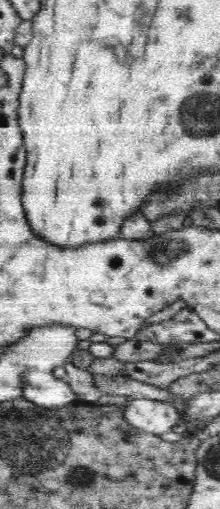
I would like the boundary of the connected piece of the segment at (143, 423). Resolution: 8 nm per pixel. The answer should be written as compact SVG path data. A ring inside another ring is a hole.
M133 398L122 407L121 413L130 427L155 436L170 431L179 420L179 411L169 400Z

